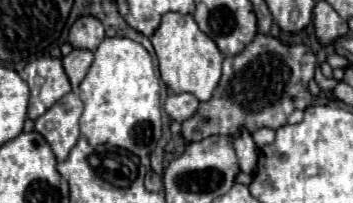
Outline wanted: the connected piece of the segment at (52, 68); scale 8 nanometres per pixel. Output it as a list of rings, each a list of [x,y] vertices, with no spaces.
[[[41,57],[35,63],[31,63],[27,69],[27,81],[33,83],[33,79],[45,77],[45,83],[39,89],[31,89],[29,99],[29,119],[37,119],[43,115],[55,101],[59,101],[65,93],[71,91],[69,77],[63,69],[63,61],[57,57]]]

